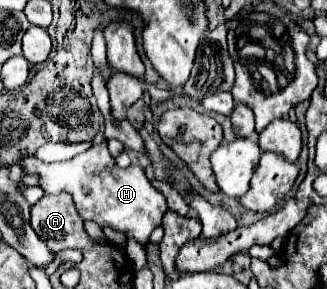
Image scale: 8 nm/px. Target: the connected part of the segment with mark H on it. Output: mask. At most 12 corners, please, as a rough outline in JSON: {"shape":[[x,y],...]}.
{"shape":[[107,143],[61,163],[19,161],[47,195],[139,245],[163,195],[143,167],[119,169]]}

